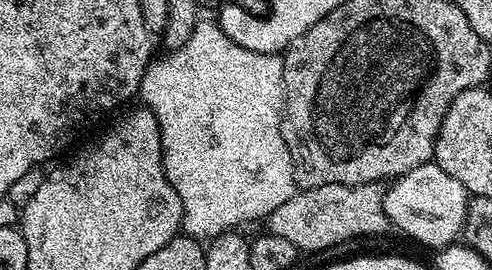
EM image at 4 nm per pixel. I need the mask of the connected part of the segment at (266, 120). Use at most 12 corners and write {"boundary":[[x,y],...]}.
{"boundary":[[215,20],[149,61],[183,232],[211,239],[298,191],[283,56]]}

